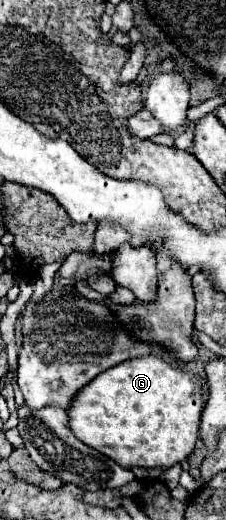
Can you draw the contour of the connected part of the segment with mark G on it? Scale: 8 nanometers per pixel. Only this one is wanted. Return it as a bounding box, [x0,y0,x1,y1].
[67,356,203,468]

